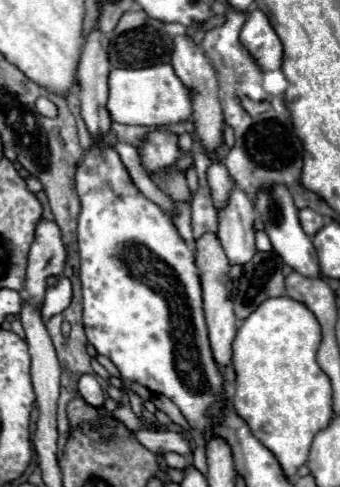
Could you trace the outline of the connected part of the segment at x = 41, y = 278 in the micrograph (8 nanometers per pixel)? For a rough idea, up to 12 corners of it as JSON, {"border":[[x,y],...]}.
{"border":[[40,220],[22,296],[40,306],[46,280],[62,274],[60,228]]}

